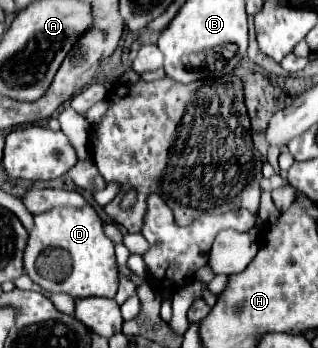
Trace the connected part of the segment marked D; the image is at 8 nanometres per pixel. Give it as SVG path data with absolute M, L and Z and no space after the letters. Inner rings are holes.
M56 207L48 213L34 217L34 229L24 251L24 269L34 283L52 291L68 293L74 299L84 297L114 297L118 291L118 265L114 257L114 245L102 231L102 219L90 207ZM48 249L60 249L70 257L70 269L46 271L42 261Z

